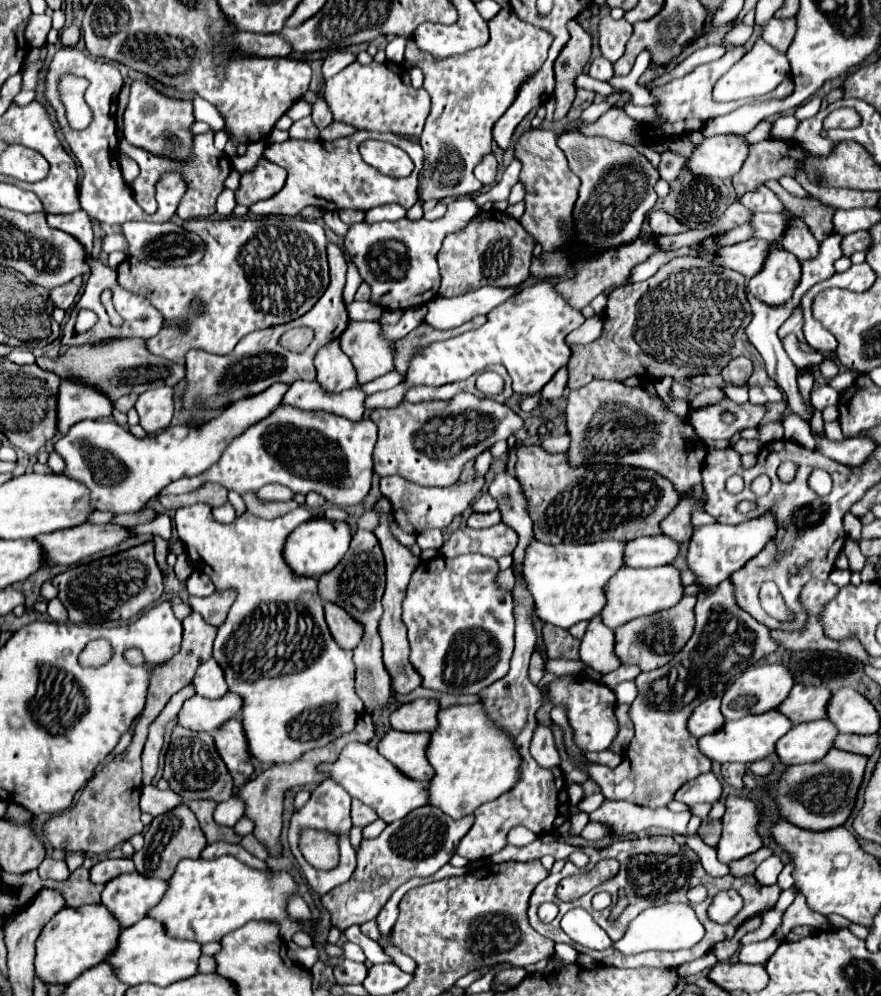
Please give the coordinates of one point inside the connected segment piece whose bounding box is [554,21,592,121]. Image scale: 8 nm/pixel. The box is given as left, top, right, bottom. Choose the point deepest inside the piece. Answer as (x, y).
(571, 61)

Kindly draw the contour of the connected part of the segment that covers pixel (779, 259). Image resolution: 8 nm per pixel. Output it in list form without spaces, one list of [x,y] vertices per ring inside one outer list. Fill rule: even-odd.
[[[772,251],[768,261],[756,277],[748,281],[748,291],[754,299],[766,305],[784,305],[792,299],[794,289],[800,283],[800,263],[788,251]]]

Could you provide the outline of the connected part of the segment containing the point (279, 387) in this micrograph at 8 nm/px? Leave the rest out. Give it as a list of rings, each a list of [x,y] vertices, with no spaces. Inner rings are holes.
[[[274,383],[262,393],[236,401],[218,417],[206,421],[204,429],[188,429],[186,425],[178,425],[154,435],[146,435],[144,439],[134,437],[128,429],[116,425],[114,421],[80,421],[56,443],[54,449],[66,461],[64,475],[90,485],[98,511],[134,513],[146,507],[146,503],[172,481],[210,469],[212,461],[216,461],[216,457],[220,457],[224,451],[224,445],[228,445],[228,437],[232,437],[232,433],[240,433],[244,425],[252,425],[252,421],[262,421],[268,417],[268,413],[280,405],[288,387],[290,385],[286,383]]]

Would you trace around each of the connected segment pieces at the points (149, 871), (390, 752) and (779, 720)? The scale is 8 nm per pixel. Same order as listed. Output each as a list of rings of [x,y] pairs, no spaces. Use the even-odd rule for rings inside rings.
[[[180,803],[172,811],[154,817],[148,831],[144,833],[144,849],[140,853],[132,855],[132,861],[136,863],[136,869],[146,877],[158,877],[158,879],[170,879],[178,861],[184,857],[196,859],[200,857],[202,849],[206,847],[206,837],[198,825],[198,819],[190,811],[186,803]]]
[[[388,731],[378,745],[378,751],[388,761],[392,761],[402,773],[412,775],[418,781],[424,781],[434,777],[434,769],[426,757],[428,743],[430,733]]]
[[[768,711],[762,715],[748,715],[738,721],[726,721],[726,725],[720,731],[702,737],[698,741],[698,745],[700,745],[700,751],[704,755],[708,755],[712,761],[752,763],[752,761],[760,761],[760,759],[766,759],[768,755],[772,755],[778,739],[784,737],[792,727],[794,727],[792,721],[788,717],[784,717],[780,711]]]

